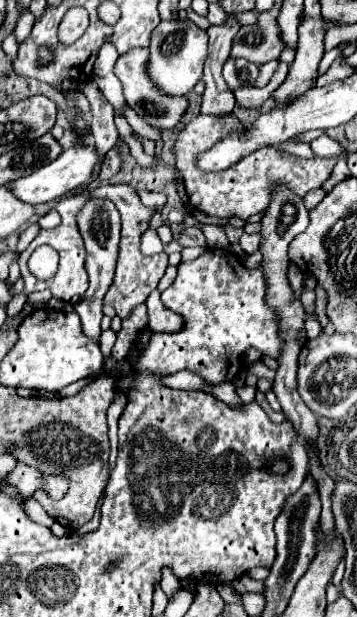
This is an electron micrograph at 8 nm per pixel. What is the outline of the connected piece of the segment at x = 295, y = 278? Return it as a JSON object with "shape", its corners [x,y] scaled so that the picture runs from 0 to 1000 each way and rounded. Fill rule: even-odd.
{"shape":[[[812,426],[807,455],[818,459],[818,472],[829,472],[829,485],[840,485],[840,478],[846,478],[846,452],[852,452],[852,439],[840,433],[829,433],[824,426]]]}

